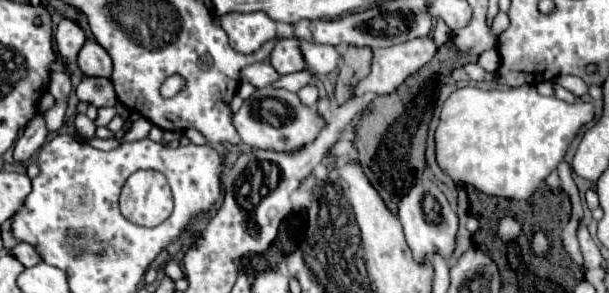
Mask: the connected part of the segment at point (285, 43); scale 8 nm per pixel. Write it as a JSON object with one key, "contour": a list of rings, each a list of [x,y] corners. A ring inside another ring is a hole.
{"contour":[[[284,38],[284,40],[276,42],[276,46],[270,54],[270,64],[280,76],[304,70],[306,64],[304,64],[302,52],[298,48],[298,40],[296,38]]]}

